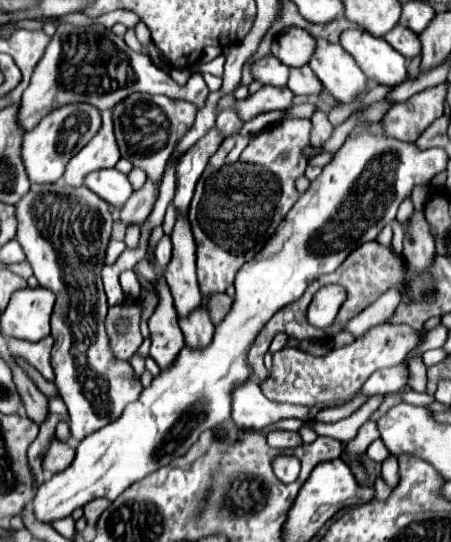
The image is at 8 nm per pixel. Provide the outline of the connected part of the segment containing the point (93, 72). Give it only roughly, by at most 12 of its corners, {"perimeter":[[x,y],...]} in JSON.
{"perimeter":[[58,23],[18,109],[32,131],[68,103],[112,109],[142,91],[202,109],[180,87],[100,25]]}

